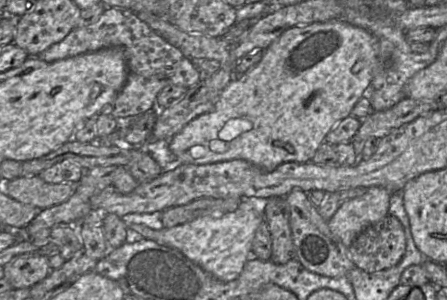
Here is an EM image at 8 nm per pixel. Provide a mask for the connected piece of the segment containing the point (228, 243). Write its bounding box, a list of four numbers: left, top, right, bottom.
[126,199,264,282]

